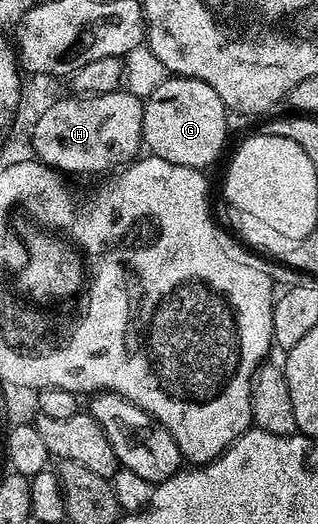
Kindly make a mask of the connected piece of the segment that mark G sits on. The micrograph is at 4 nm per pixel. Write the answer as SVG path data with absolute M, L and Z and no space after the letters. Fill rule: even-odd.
M171 75L145 97L142 106L142 143L151 156L159 156L180 166L206 170L226 144L226 116L226 103L220 94L216 94L216 90L212 90L212 86L208 86L208 82L200 82L191 76Z

